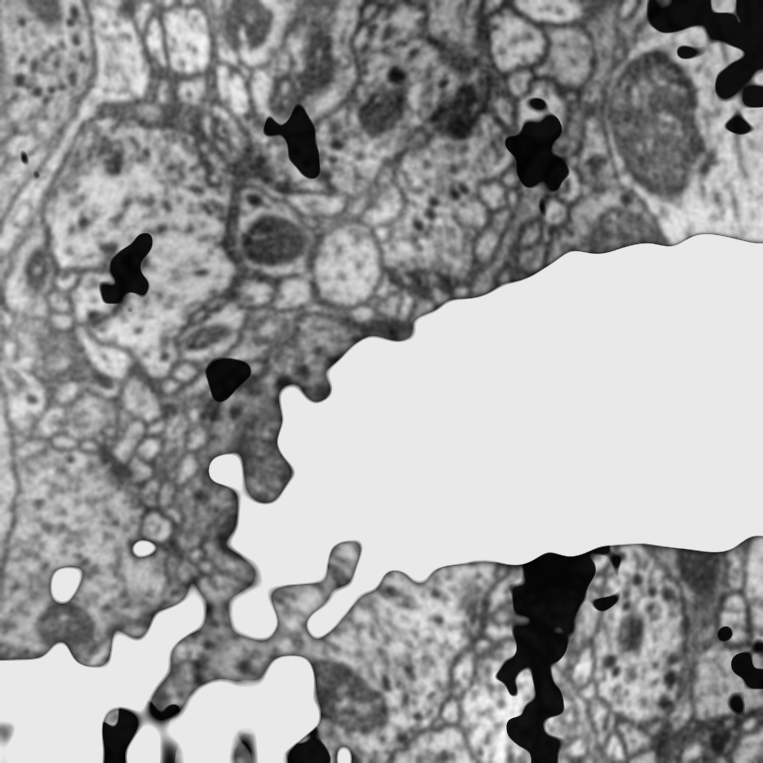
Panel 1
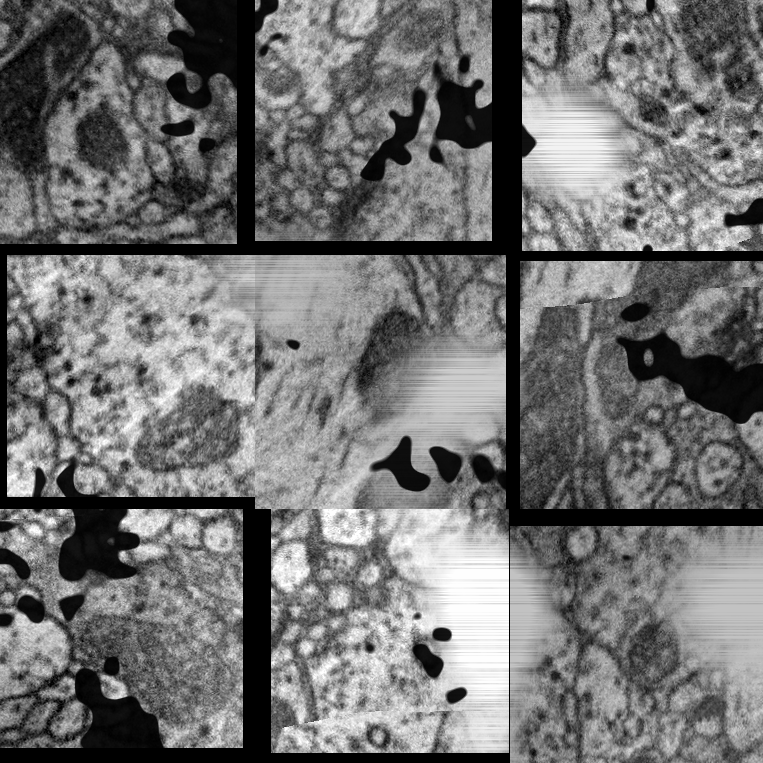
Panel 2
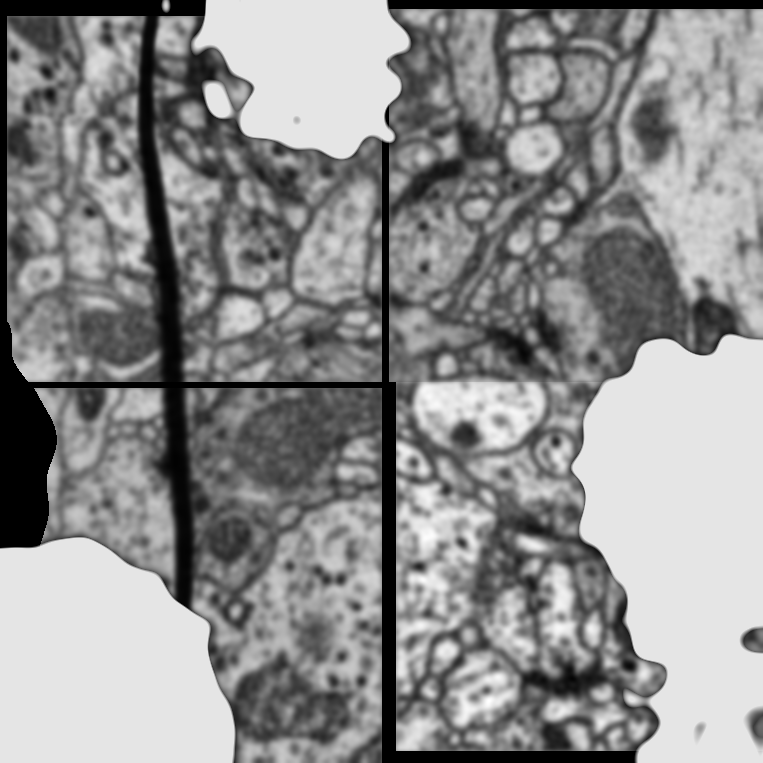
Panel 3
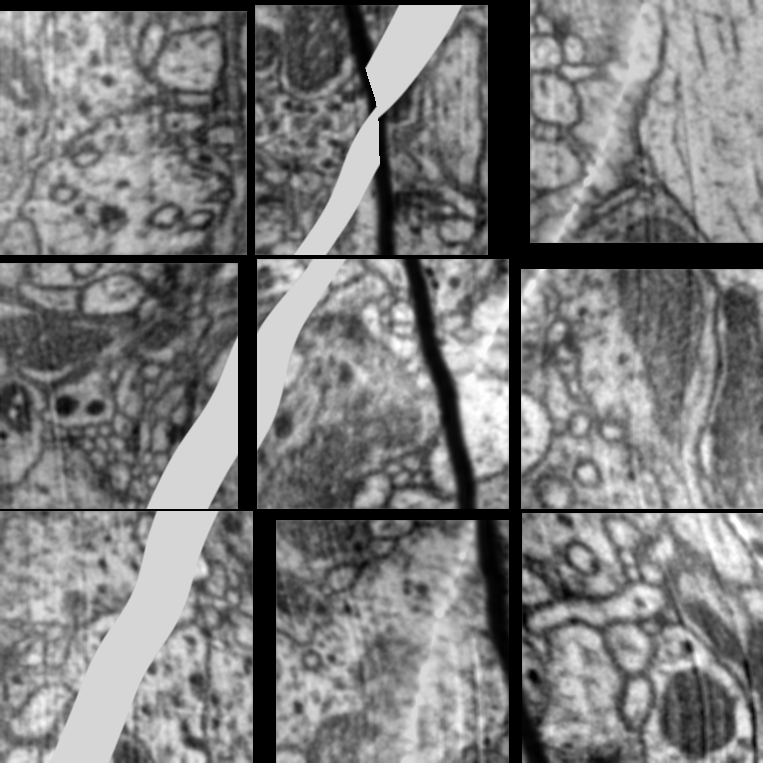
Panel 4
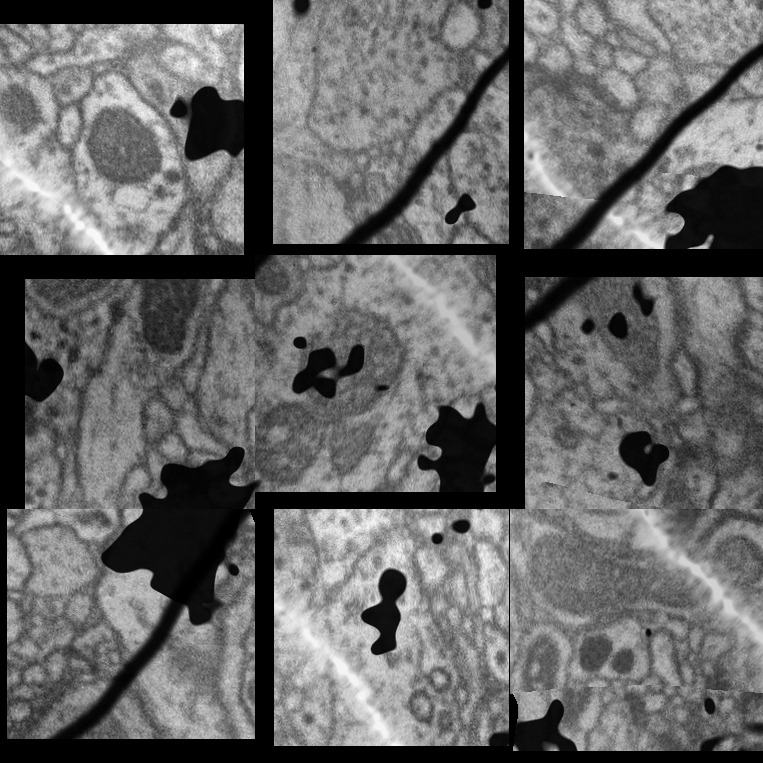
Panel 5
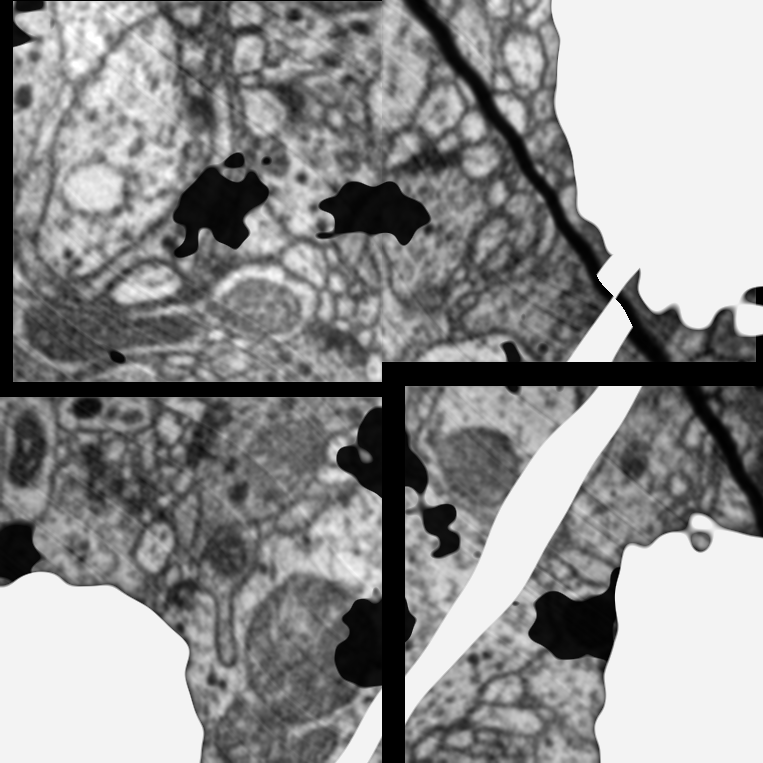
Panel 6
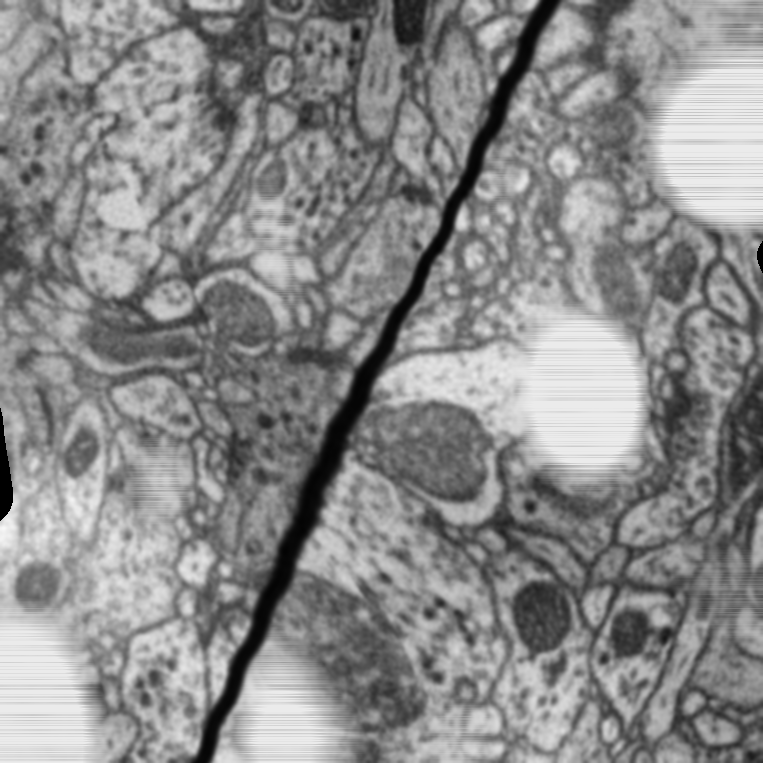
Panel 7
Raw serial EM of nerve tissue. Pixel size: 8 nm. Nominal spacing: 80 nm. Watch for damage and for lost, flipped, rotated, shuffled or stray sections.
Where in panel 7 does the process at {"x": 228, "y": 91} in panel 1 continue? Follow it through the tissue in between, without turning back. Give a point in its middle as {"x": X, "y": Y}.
{"x": 279, "y": 75}

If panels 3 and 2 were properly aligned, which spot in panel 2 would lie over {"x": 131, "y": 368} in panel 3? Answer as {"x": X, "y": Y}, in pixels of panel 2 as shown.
{"x": 404, "y": 67}

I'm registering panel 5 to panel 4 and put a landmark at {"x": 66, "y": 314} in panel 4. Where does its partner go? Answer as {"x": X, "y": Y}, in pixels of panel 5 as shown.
{"x": 608, "y": 544}

